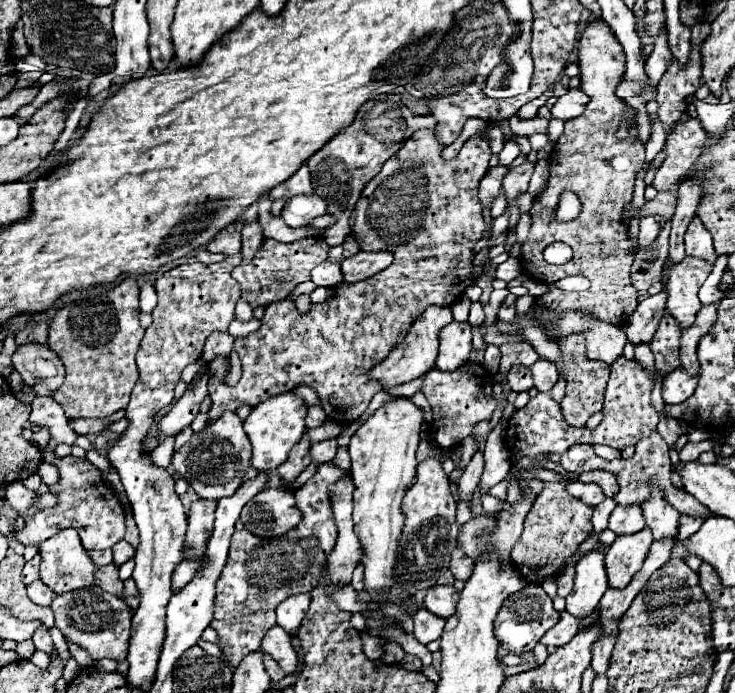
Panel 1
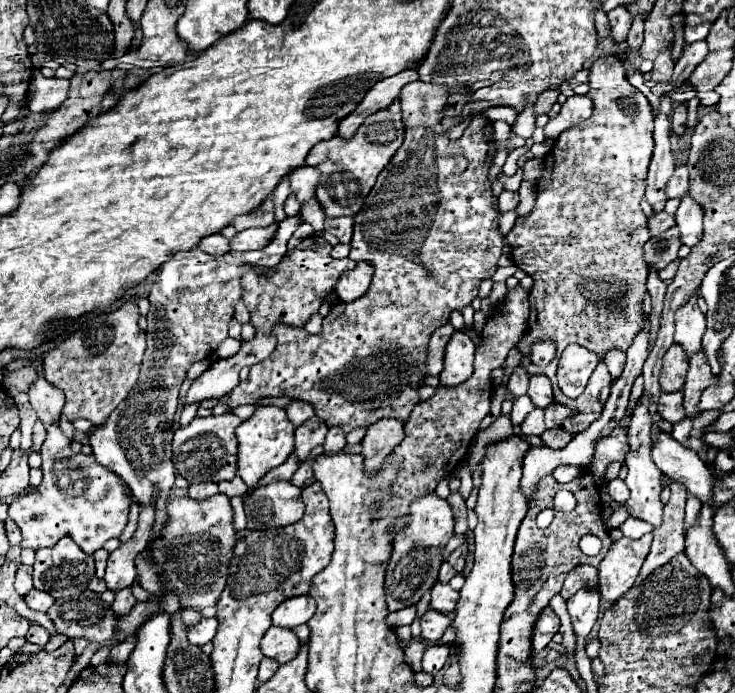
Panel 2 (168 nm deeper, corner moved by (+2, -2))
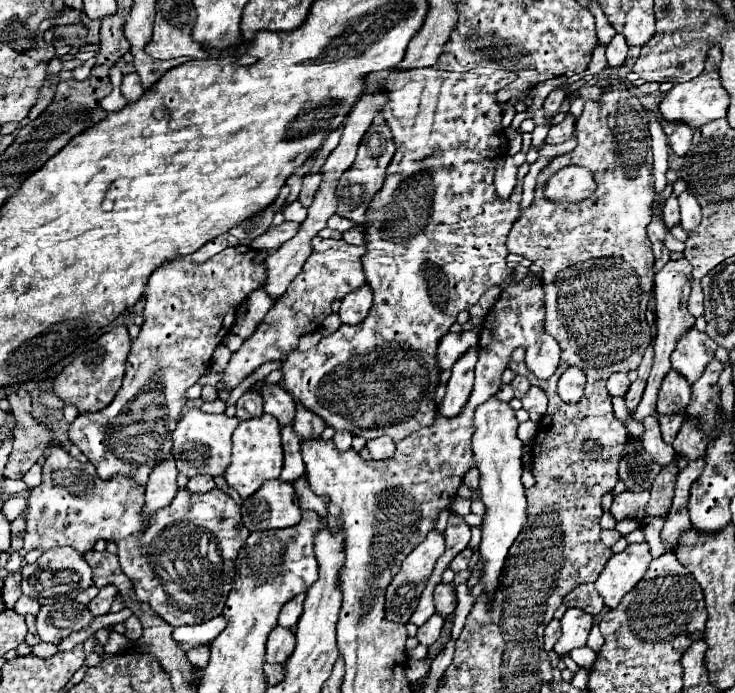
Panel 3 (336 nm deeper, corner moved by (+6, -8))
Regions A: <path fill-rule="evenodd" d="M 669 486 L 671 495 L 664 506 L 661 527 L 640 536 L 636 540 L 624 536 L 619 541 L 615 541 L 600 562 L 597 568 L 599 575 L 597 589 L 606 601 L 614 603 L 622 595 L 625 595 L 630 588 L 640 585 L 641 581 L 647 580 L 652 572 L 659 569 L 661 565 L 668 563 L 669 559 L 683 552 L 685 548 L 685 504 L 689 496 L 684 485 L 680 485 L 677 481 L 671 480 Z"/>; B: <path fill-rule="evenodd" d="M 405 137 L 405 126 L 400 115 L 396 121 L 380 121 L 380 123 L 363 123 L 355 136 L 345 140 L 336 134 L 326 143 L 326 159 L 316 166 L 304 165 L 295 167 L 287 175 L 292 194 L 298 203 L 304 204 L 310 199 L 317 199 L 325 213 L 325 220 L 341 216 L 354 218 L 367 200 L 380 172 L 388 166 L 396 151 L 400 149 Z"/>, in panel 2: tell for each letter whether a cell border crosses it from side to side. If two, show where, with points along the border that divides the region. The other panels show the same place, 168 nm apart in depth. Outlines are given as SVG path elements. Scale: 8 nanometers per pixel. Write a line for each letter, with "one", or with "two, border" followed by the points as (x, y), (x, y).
A: two, border (652, 532), (650, 548), (635, 576), (634, 585)
B: two, border (315, 166), (319, 176), (318, 183), (314, 187), (314, 197)

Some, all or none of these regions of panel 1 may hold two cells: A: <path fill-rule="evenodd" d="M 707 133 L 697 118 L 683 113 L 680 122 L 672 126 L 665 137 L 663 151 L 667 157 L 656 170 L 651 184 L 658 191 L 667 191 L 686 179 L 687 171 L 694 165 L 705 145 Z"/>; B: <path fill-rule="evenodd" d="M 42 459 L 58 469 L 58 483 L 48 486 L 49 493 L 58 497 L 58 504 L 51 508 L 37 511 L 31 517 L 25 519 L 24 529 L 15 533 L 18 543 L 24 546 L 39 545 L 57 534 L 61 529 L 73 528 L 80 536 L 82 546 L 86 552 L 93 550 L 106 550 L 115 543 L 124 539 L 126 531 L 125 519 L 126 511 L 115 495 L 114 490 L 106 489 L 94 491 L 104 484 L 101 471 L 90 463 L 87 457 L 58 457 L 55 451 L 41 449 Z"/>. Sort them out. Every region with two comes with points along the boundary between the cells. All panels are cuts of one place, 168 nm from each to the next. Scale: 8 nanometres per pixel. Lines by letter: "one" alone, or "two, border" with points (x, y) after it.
A: one
B: one

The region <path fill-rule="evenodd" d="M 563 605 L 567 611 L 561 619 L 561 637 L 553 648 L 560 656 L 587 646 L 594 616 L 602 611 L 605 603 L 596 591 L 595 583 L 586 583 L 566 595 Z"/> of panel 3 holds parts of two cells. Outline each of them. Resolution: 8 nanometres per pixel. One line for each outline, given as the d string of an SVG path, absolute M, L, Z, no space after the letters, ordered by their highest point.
M586 583L576 587L564 598L563 605L567 608L581 609L590 615L598 615L605 603L596 591L595 583Z
M567 608L561 619L561 637L554 645L556 655L566 655L572 649L587 646L587 639L593 627L594 616L581 609Z

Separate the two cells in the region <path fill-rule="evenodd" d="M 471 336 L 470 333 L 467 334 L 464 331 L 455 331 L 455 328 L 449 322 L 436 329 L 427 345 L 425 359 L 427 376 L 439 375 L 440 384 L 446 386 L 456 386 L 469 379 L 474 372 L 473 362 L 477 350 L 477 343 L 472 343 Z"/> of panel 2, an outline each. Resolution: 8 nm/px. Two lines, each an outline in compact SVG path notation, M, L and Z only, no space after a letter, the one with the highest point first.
M449 322L432 333L425 359L427 376L438 376L444 368L445 349L447 349L447 343L451 340L453 333L455 333L455 328Z
M456 330L447 343L444 368L439 374L440 384L456 386L470 378L473 369L477 343L472 343L472 335Z

